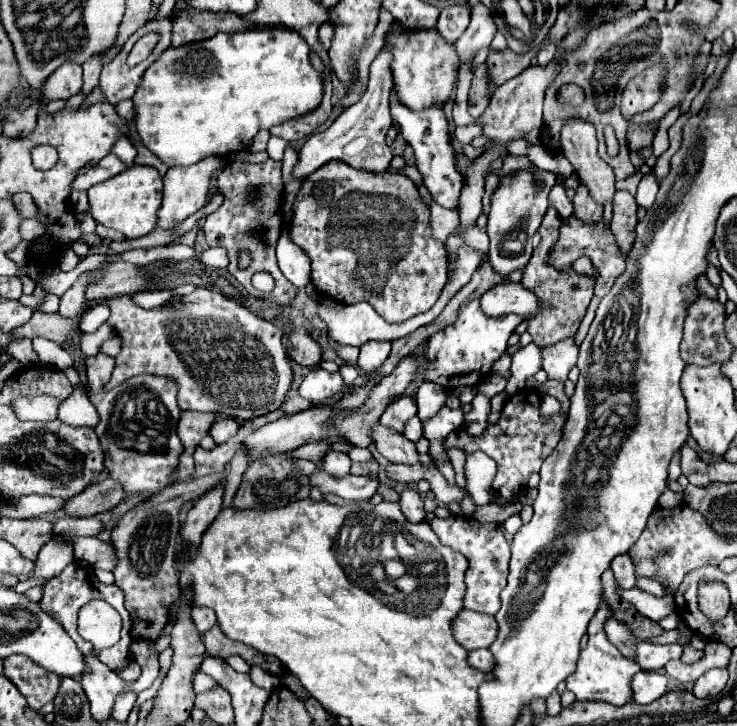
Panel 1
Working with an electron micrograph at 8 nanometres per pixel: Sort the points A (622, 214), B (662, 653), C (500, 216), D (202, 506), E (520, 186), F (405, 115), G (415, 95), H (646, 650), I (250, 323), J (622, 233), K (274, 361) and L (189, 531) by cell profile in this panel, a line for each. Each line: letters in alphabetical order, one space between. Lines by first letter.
A J
B H
C E
D L
F
G
I K

